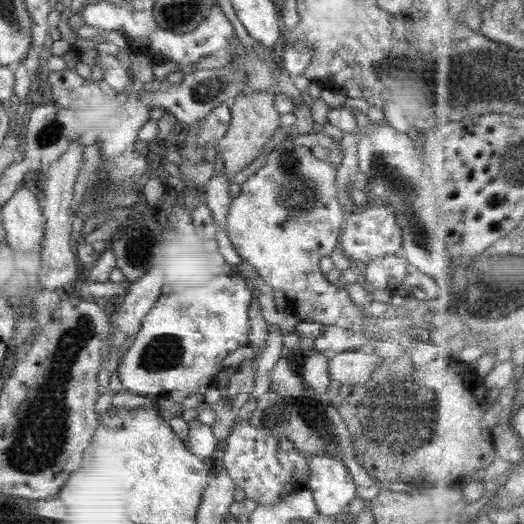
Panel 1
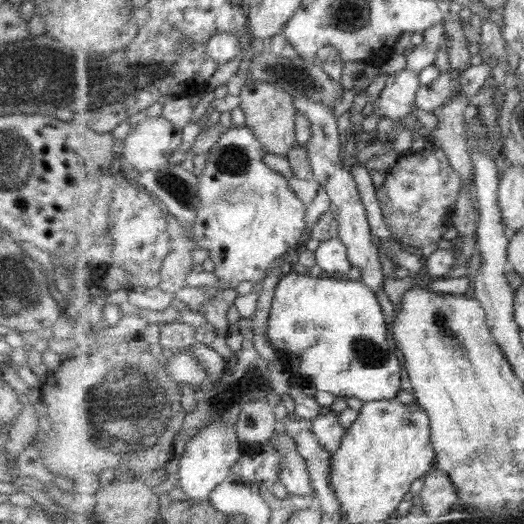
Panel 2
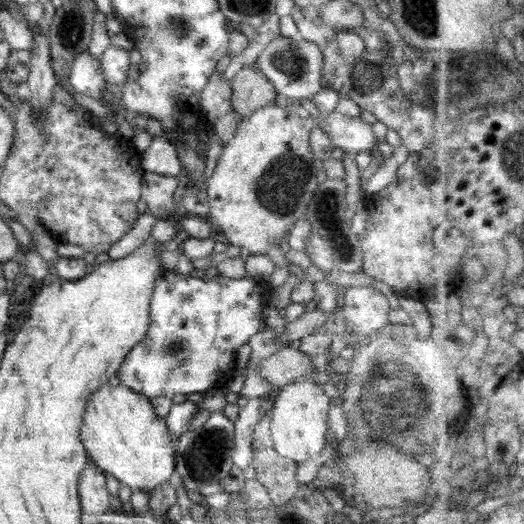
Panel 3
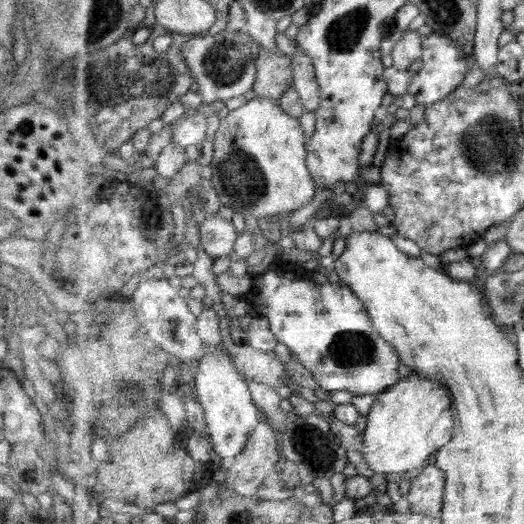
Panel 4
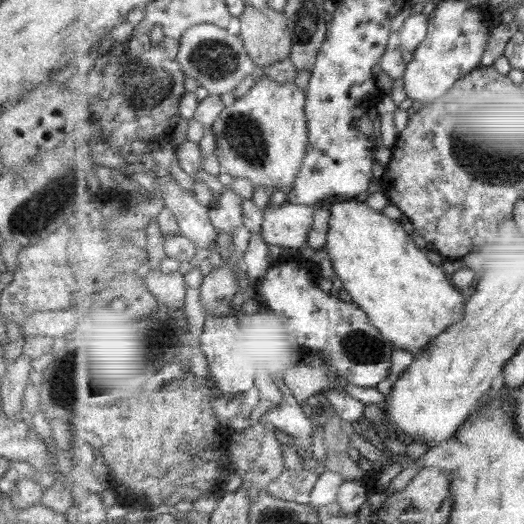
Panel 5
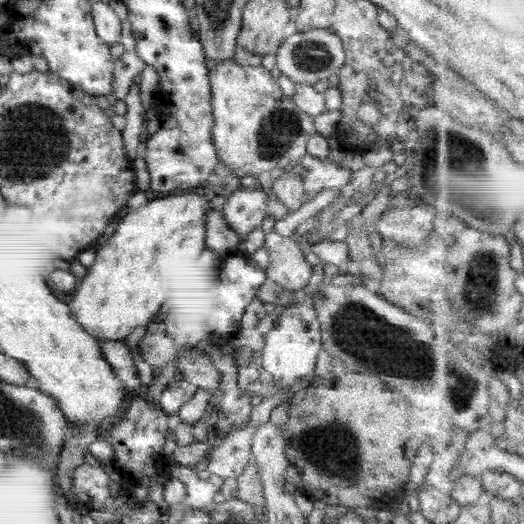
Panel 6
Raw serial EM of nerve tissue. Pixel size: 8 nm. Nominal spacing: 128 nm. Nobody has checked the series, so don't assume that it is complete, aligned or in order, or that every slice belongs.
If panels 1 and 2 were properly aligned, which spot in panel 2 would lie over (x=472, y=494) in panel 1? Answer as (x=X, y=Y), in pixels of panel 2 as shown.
(x=51, y=494)

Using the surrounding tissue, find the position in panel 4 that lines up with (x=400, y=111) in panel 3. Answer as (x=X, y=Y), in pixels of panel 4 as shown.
(x=123, y=111)

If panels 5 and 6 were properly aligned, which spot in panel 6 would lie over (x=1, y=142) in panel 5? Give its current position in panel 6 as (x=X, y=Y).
(x=522, y=142)

